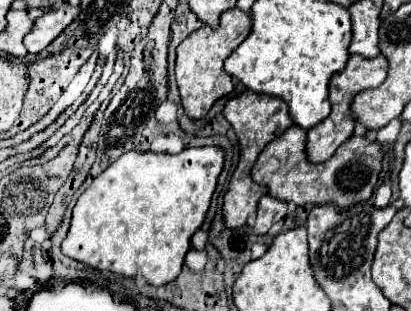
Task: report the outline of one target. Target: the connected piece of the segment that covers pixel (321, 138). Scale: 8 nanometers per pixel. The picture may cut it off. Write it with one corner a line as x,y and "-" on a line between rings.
352,54
346,68
340,74
334,74
332,82
330,82
330,104
332,104
332,112
330,116
320,122
318,126
308,130
308,146
306,146
306,154
310,158
310,162
320,164
324,160
328,160
340,144
344,144
350,136
352,130
356,126
356,120
352,116
352,100
356,94
368,90
368,88
378,88
384,80
386,80
386,70
388,70
388,60
384,56
376,56
376,58
364,58
358,54

